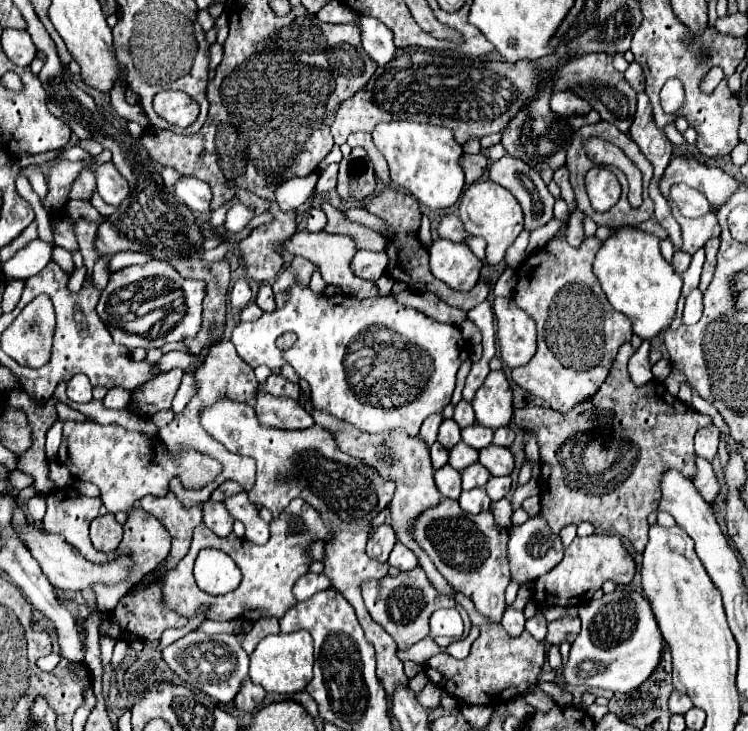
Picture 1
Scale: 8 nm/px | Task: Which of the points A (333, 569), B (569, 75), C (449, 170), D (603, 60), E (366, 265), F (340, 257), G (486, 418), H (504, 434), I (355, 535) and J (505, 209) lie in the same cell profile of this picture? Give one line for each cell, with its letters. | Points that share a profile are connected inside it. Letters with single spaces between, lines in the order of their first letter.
A I
B D
C
E
F
G
H
J

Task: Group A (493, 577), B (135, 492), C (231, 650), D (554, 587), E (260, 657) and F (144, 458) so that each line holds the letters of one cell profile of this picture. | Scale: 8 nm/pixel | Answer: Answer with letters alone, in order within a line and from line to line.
A
B F
C
D
E

